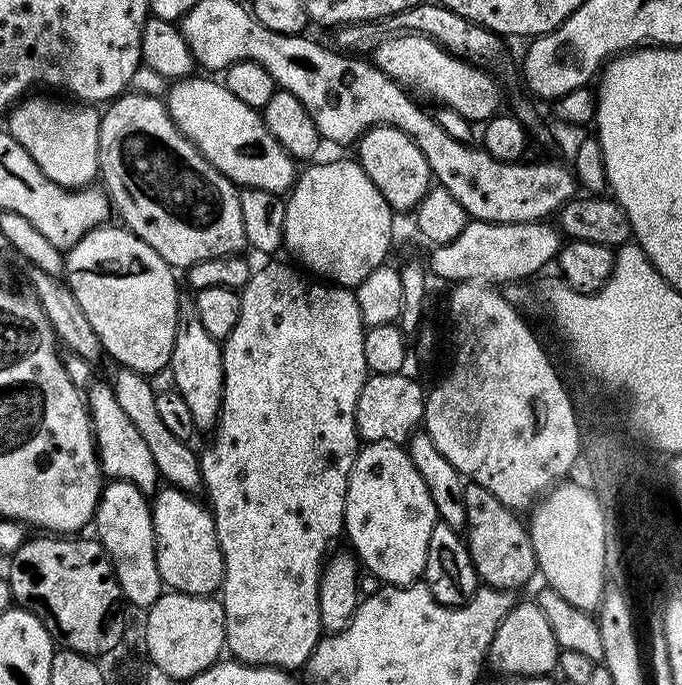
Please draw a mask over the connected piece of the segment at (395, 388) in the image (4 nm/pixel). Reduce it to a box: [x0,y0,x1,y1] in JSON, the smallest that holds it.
[354,374,425,445]

